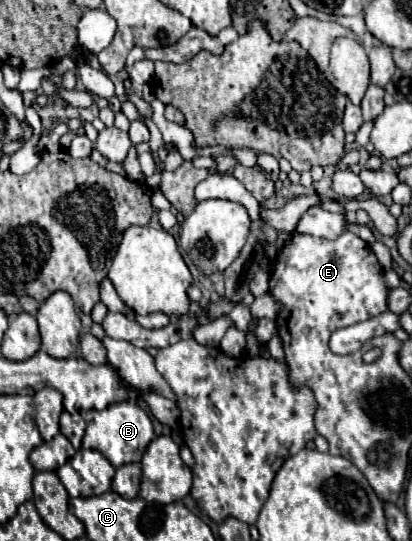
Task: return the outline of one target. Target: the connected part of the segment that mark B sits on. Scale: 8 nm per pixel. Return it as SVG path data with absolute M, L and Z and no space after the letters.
M118 402L118 404L110 404L104 410L90 410L86 414L86 422L88 426L82 438L82 448L92 448L106 454L106 458L114 468L130 462L140 462L146 446L154 438L152 420L140 406L132 402Z

